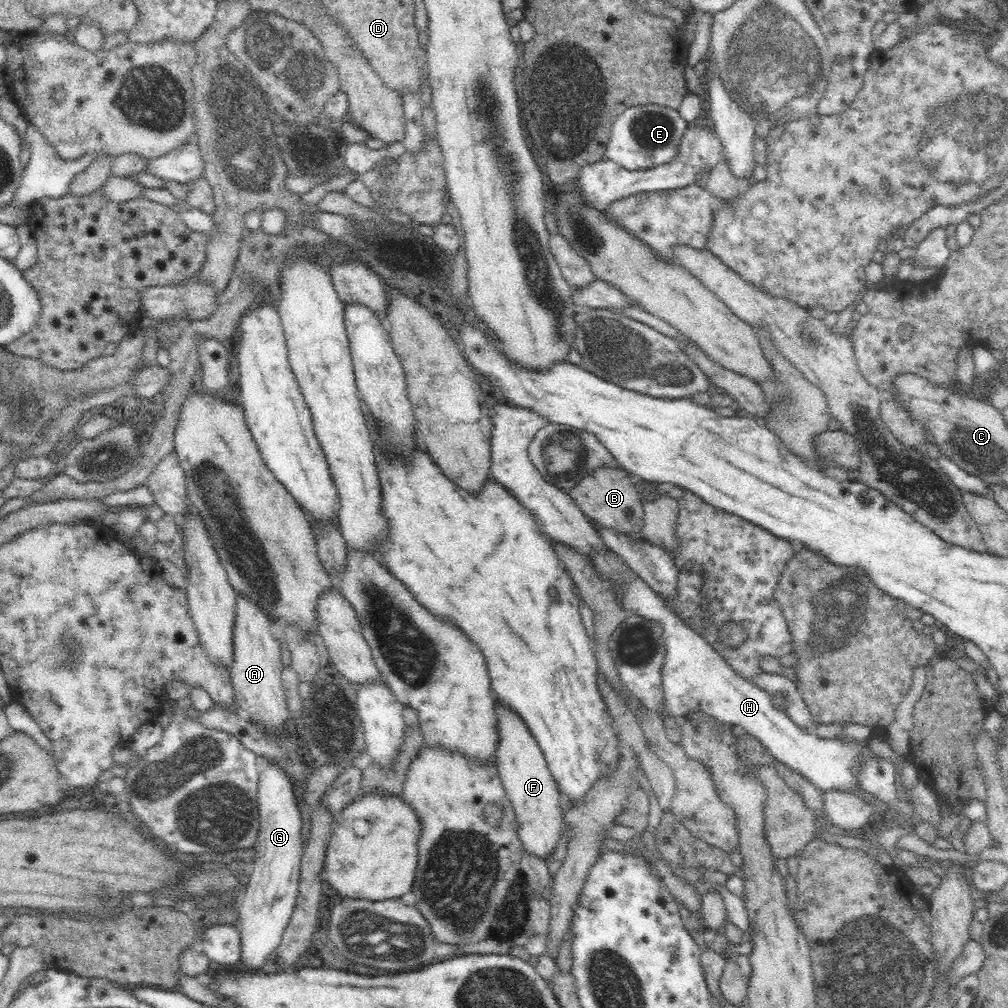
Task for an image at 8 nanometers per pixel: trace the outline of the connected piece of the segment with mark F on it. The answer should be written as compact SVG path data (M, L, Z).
M496 700L496 715L500 740L494 763L512 806L517 836L526 853L550 863L560 836L565 831L565 812L560 807L557 782L547 767L543 752L519 714Z

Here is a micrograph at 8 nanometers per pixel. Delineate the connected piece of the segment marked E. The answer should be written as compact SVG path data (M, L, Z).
M658 104L630 106L614 119L605 158L628 170L653 169L672 162L679 154L680 142L689 127L678 109Z

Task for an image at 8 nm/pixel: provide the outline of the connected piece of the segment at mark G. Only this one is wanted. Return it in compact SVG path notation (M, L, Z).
M271 761L266 769L260 772L258 794L256 794L259 808L259 834L256 845L253 847L256 849L256 858L254 858L248 885L234 913L242 951L239 972L256 972L264 967L267 958L274 953L282 940L299 894L301 861L305 845L304 837L301 835L301 814L293 793L294 782L292 777L284 773L278 765L271 764Z

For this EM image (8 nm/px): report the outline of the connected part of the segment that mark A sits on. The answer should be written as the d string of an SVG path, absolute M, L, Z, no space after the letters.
M237 594L236 598L234 658L230 664L236 707L249 712L251 720L261 725L265 732L270 732L270 735L286 735L284 724L290 718L290 711L280 679L284 665L279 640L271 632L271 627L277 621L270 620L253 600L241 594Z

